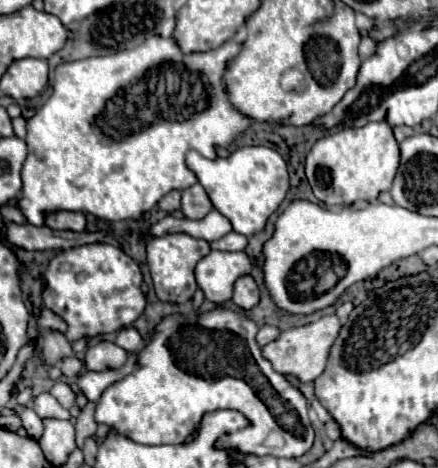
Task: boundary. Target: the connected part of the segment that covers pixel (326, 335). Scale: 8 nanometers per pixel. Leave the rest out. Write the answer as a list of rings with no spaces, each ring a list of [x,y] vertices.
[[[335,314],[323,316],[317,322],[307,324],[303,328],[293,328],[293,330],[281,332],[279,340],[263,346],[263,356],[273,364],[273,368],[277,372],[281,372],[285,376],[293,374],[301,382],[313,382],[325,370],[329,348],[333,346],[339,330],[341,330],[341,322]]]

